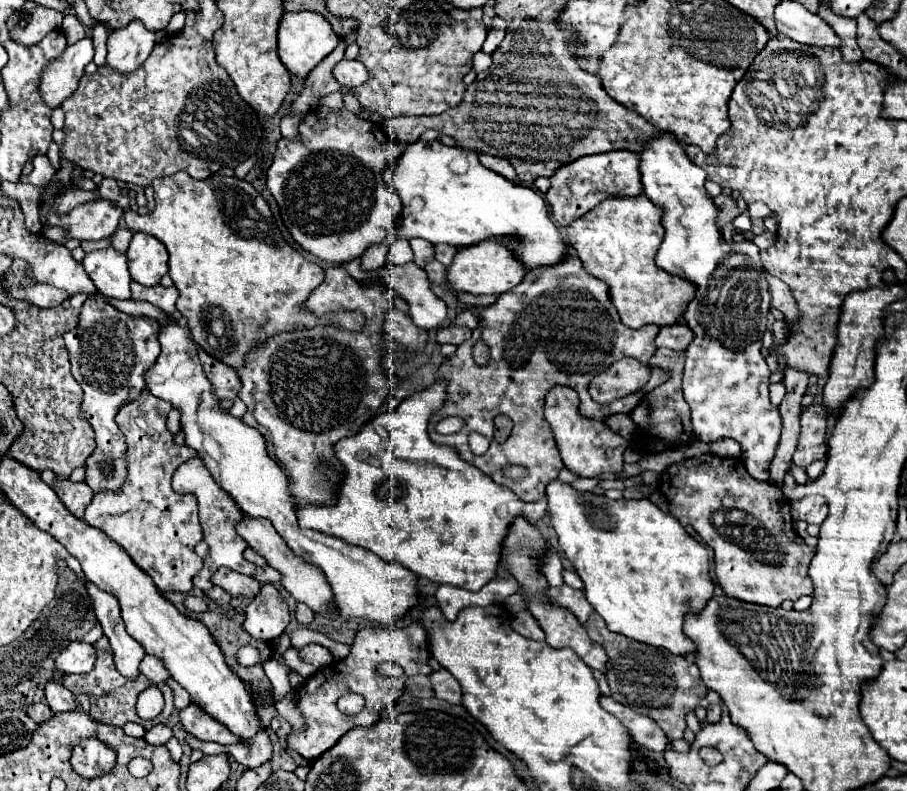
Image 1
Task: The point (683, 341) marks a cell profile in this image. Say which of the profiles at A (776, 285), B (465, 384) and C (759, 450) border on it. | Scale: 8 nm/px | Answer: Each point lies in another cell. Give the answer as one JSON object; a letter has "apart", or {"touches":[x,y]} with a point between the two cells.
{"A":"apart","B":{"touches":[654,340]},"C":{"touches":[692,333]}}

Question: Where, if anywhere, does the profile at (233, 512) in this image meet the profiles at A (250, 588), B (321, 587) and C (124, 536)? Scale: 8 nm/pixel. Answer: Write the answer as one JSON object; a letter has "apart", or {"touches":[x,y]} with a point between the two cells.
{"A":{"touches":[228,568]},"B":{"touches":[238,534]},"C":{"touches":[188,492]}}

